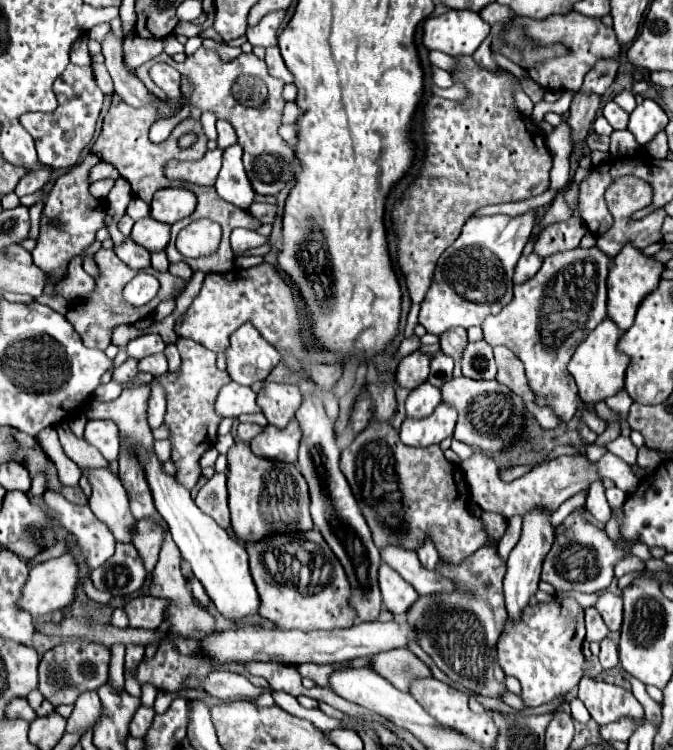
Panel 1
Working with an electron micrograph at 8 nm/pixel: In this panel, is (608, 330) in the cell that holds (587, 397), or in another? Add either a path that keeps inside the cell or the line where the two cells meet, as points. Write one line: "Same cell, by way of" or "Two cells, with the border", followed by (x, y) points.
Same cell, by way of (599, 348)

